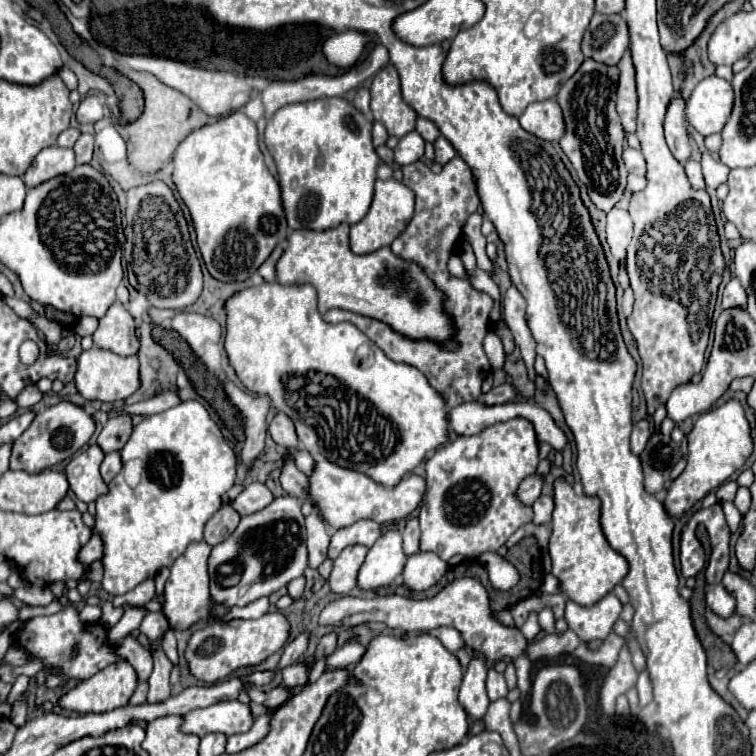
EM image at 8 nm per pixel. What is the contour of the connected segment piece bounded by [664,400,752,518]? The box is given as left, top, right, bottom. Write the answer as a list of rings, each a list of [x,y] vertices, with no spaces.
[[[730,400],[724,406],[716,406],[704,412],[688,434],[688,464],[684,472],[672,480],[666,490],[664,508],[668,516],[682,518],[688,510],[694,508],[712,488],[722,486],[734,472],[738,472],[748,456],[752,454],[752,436],[750,426],[744,416],[744,408],[740,402]]]

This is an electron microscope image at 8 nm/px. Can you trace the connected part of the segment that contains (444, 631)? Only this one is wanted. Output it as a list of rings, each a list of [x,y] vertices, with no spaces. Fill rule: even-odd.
[[[440,626],[440,628],[434,628],[430,632],[420,632],[420,634],[430,634],[430,636],[436,636],[446,650],[450,652],[456,652],[458,648],[464,646],[464,640],[460,638],[460,632],[454,630],[454,628],[446,628],[446,626]]]

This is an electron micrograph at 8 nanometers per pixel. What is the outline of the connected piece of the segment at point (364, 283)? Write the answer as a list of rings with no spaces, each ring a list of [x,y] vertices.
[[[340,224],[328,230],[304,230],[304,228],[292,230],[288,236],[288,246],[276,264],[276,280],[280,284],[304,284],[304,282],[312,284],[318,290],[320,314],[324,314],[330,308],[350,310],[362,316],[382,320],[408,338],[432,338],[434,342],[440,342],[446,348],[454,348],[454,344],[450,342],[452,320],[442,310],[444,296],[436,290],[436,286],[432,286],[432,282],[428,282],[428,278],[424,278],[424,274],[420,274],[420,268],[412,266],[412,262],[396,258],[388,246],[364,256],[352,254],[348,246],[348,230],[350,224]]]

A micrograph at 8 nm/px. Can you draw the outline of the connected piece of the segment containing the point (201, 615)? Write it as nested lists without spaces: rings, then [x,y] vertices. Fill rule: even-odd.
[[[192,542],[186,552],[172,564],[170,578],[164,586],[164,604],[162,612],[168,618],[170,626],[176,630],[188,630],[202,620],[212,620],[212,596],[210,596],[210,576],[208,576],[208,558],[212,546],[206,542]]]

